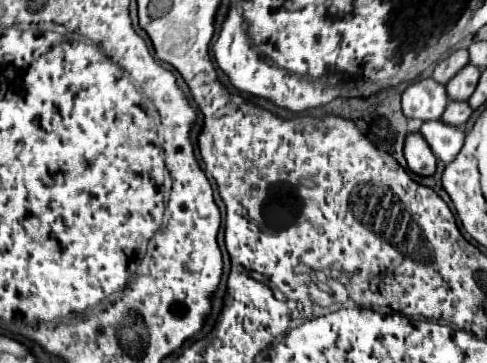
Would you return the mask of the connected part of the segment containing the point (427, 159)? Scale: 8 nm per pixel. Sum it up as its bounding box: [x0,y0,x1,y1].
[404,132,436,176]

